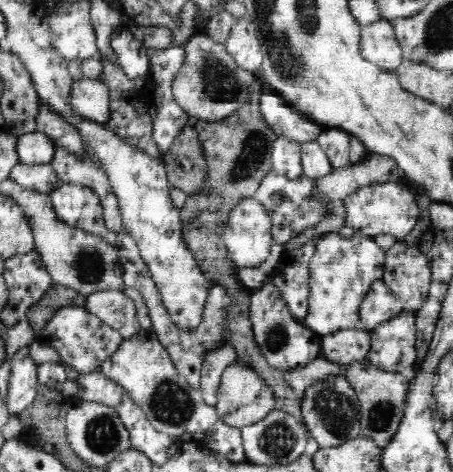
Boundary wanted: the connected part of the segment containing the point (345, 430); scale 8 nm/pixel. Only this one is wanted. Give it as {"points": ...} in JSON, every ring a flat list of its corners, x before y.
{"points":[[332,373,301,393,299,418,306,426,308,436,314,437,320,448,337,447,361,435,358,407,358,398,344,374]]}

